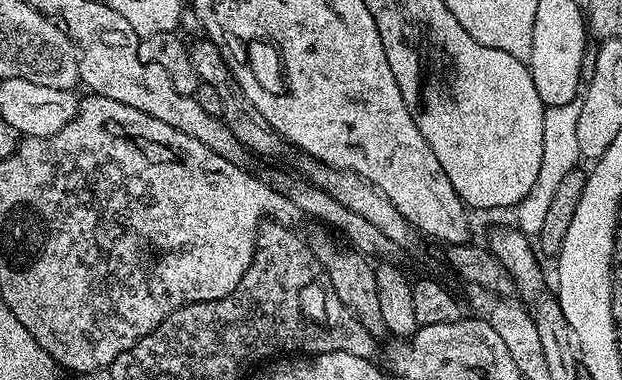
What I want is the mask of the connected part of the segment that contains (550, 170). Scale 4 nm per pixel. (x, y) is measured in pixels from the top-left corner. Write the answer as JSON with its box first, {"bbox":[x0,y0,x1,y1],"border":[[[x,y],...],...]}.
{"bbox":[515,98,581,237],"border":[[[581,98],[573,99],[565,105],[546,108],[544,117],[544,152],[536,182],[529,190],[528,197],[515,208],[517,228],[530,237],[539,236],[542,225],[552,203],[556,188],[567,173],[579,166],[581,155],[577,144],[577,122],[580,119]]]}

